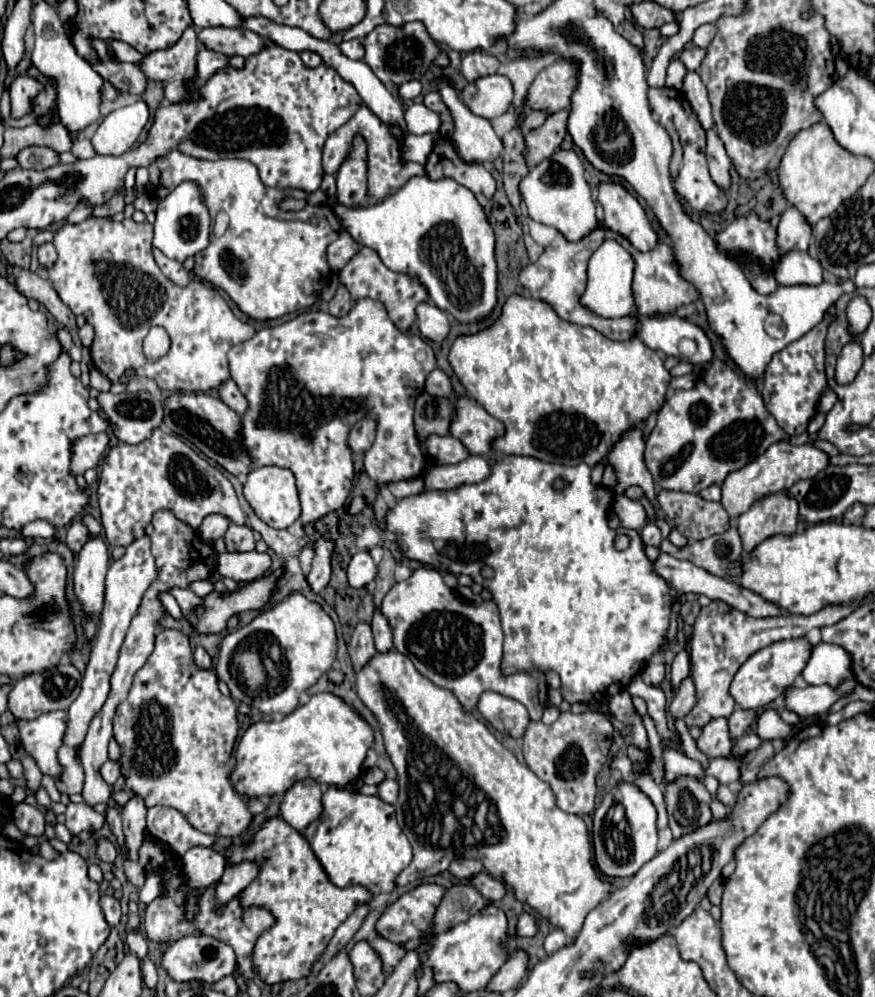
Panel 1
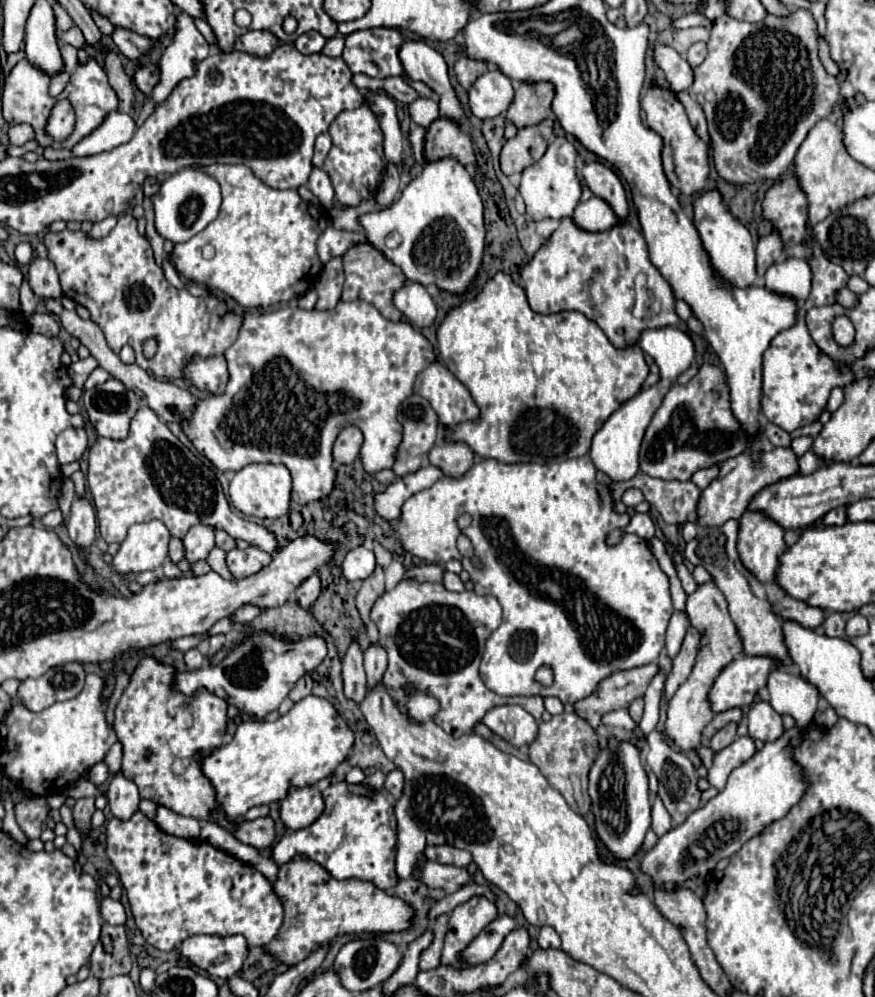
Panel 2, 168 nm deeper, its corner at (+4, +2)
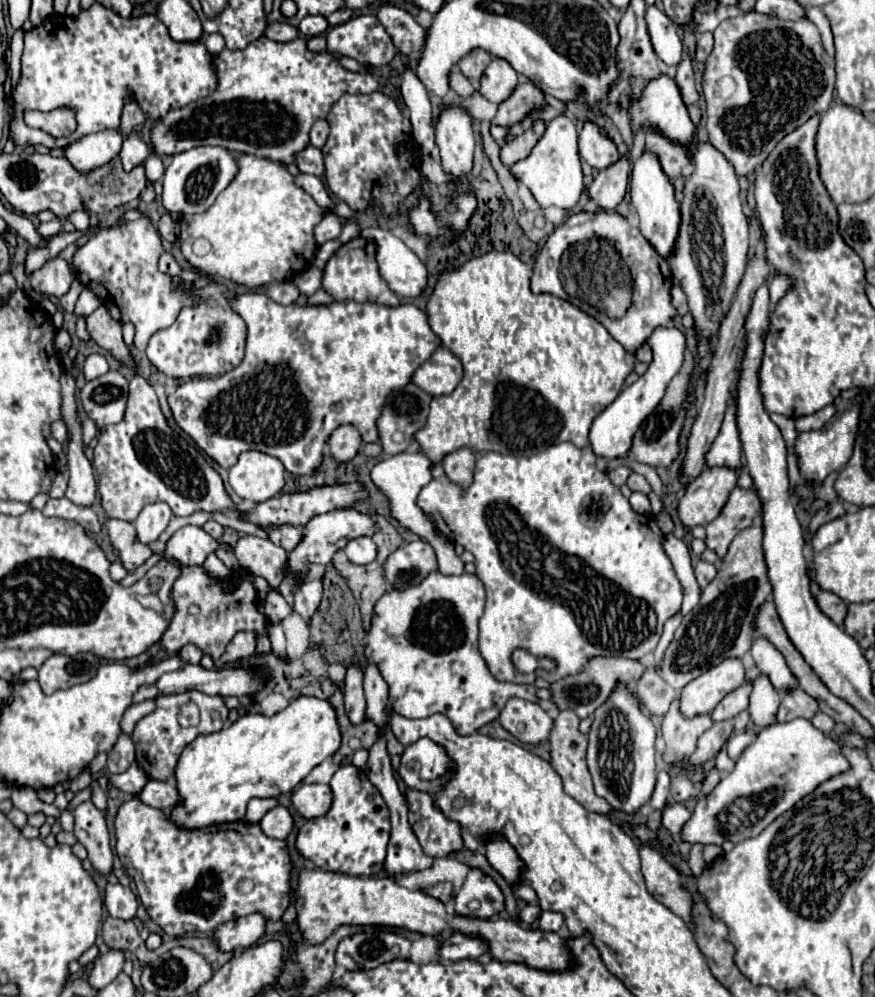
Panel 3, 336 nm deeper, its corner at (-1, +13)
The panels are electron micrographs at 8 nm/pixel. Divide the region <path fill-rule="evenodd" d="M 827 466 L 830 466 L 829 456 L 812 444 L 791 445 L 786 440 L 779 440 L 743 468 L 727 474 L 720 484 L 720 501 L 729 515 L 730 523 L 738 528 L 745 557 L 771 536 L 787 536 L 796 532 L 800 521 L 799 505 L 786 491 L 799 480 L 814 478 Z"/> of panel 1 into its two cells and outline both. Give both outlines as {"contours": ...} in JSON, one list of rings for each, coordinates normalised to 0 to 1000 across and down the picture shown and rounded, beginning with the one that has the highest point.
{"contours":[[[[890,441],[849,469],[831,475],[827,483],[823,485],[824,507],[833,517],[834,525],[840,526],[845,518],[854,514],[865,502],[871,502],[880,495],[899,492],[913,481],[930,479],[945,467],[949,467],[947,457],[928,445],[904,446],[898,441]]],[[[898,492],[880,495],[858,507],[840,525],[851,559],[881,538],[909,535],[914,523],[912,512],[911,503],[902,498]]]]}

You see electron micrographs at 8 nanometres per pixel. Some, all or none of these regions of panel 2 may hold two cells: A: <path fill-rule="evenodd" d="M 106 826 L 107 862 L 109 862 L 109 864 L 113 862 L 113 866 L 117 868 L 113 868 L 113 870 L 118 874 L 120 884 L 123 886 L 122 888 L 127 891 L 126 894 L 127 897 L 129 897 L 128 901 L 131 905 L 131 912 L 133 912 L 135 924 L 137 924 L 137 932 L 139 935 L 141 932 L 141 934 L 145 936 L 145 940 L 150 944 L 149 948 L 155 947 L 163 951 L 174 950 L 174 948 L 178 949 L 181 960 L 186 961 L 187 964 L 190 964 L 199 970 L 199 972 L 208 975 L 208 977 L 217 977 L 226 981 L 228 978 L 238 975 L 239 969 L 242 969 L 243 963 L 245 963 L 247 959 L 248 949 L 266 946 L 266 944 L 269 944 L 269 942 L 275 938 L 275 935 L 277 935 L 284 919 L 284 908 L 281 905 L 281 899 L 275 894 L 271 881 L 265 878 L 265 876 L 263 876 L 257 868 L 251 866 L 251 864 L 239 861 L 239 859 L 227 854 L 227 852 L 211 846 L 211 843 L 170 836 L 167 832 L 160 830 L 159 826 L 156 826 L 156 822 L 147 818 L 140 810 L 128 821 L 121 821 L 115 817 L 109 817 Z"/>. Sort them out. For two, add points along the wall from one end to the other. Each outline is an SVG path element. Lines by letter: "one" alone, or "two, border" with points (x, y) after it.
A: two, border (178, 948), (188, 936), (193, 934), (222, 936), (241, 934), (248, 948)

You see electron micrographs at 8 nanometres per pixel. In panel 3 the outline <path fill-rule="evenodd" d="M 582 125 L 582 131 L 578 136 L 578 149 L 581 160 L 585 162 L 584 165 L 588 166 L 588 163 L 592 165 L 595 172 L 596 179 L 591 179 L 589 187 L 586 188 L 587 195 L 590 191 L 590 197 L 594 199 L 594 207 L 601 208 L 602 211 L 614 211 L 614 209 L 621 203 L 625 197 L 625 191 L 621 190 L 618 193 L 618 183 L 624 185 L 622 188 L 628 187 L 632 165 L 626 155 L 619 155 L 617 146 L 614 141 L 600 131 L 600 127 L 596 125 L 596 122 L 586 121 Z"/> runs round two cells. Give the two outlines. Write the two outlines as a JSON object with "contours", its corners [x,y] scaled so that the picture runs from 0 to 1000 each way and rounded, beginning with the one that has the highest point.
{"contours":[[[[670,121],[661,136],[661,149],[664,160],[677,165],[678,172],[690,171],[707,159],[705,146],[702,141],[686,131],[681,122]]],[[[707,155],[706,161],[690,171],[682,171],[679,176],[681,180],[675,180],[673,188],[670,189],[671,196],[679,200],[679,208],[687,209],[688,212],[702,212],[714,198],[714,192],[706,194],[706,184],[718,188],[722,165],[715,155]]]]}

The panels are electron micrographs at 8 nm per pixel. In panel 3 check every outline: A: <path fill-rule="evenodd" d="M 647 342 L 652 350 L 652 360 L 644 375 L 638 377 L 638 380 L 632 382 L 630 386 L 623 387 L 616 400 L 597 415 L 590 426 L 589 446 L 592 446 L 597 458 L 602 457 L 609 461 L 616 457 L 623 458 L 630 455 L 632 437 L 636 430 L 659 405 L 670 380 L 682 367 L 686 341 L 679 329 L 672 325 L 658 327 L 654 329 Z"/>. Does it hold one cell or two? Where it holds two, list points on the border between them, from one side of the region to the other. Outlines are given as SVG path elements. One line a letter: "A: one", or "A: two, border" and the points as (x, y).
A: one

